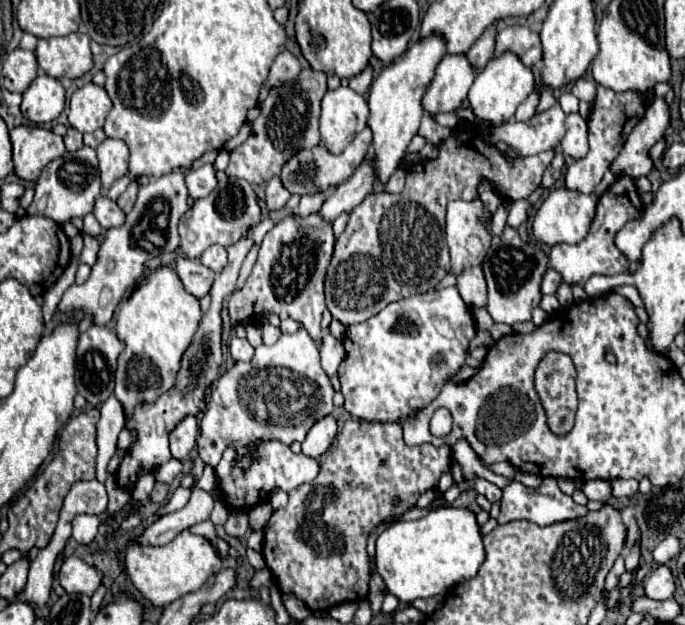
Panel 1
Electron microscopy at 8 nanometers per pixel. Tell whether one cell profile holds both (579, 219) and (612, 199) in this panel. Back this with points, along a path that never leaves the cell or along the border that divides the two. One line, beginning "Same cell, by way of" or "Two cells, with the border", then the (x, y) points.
Two cells, with the border (551, 248), (555, 244), (578, 244), (585, 238), (596, 216), (596, 207), (600, 197)

